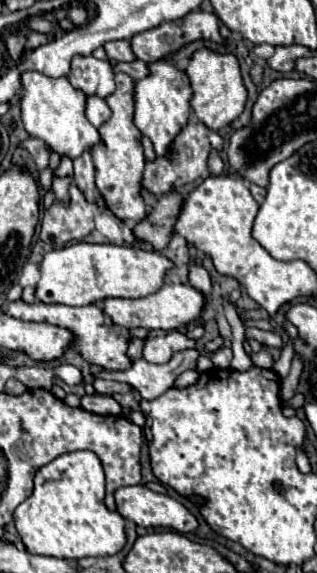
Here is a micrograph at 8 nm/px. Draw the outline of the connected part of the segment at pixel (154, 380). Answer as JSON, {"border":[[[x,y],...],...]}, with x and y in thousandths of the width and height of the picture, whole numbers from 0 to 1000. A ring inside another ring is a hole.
{"border":[[[584,609],[558,616],[533,634],[521,637],[476,637],[457,627],[438,627],[420,634],[401,647],[325,647],[300,658],[356,661],[382,668],[407,668],[426,675],[451,696],[476,700],[495,696],[508,686],[521,686],[533,675],[546,675],[546,665],[590,644],[621,644],[628,613],[621,609]]]}

